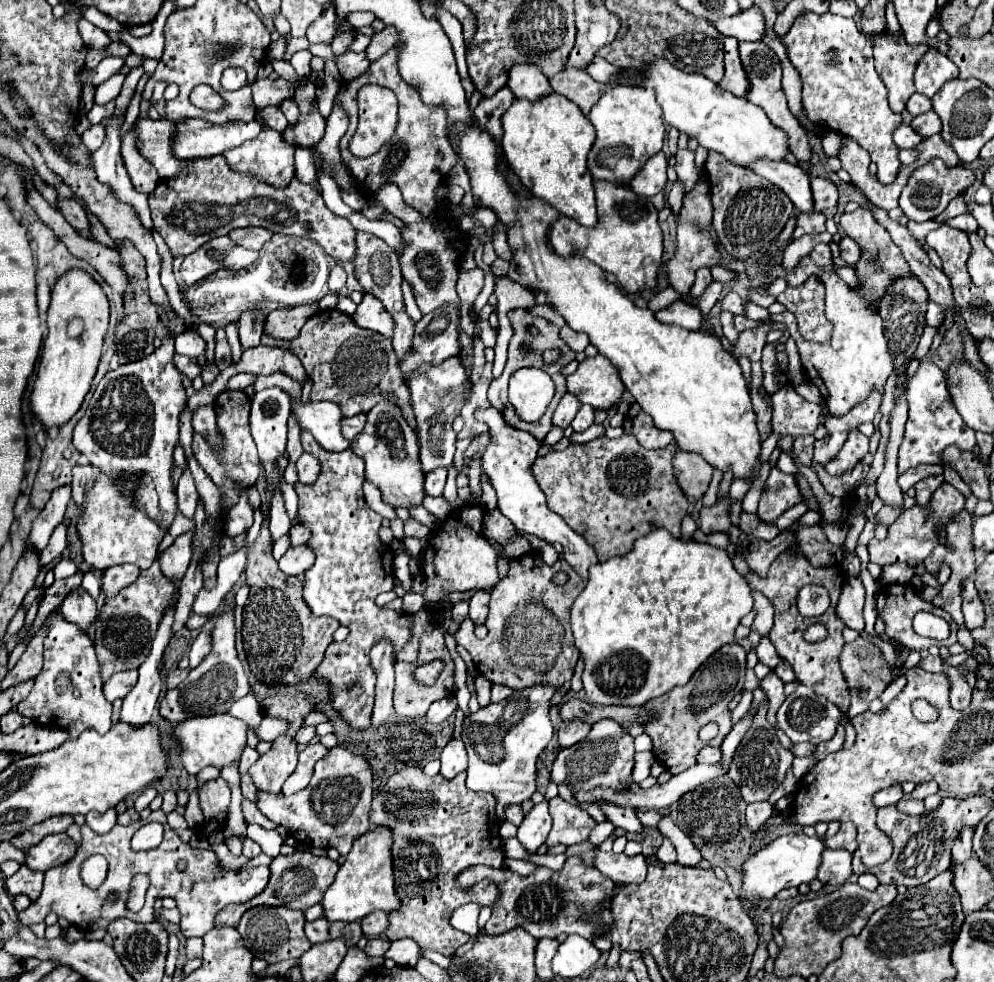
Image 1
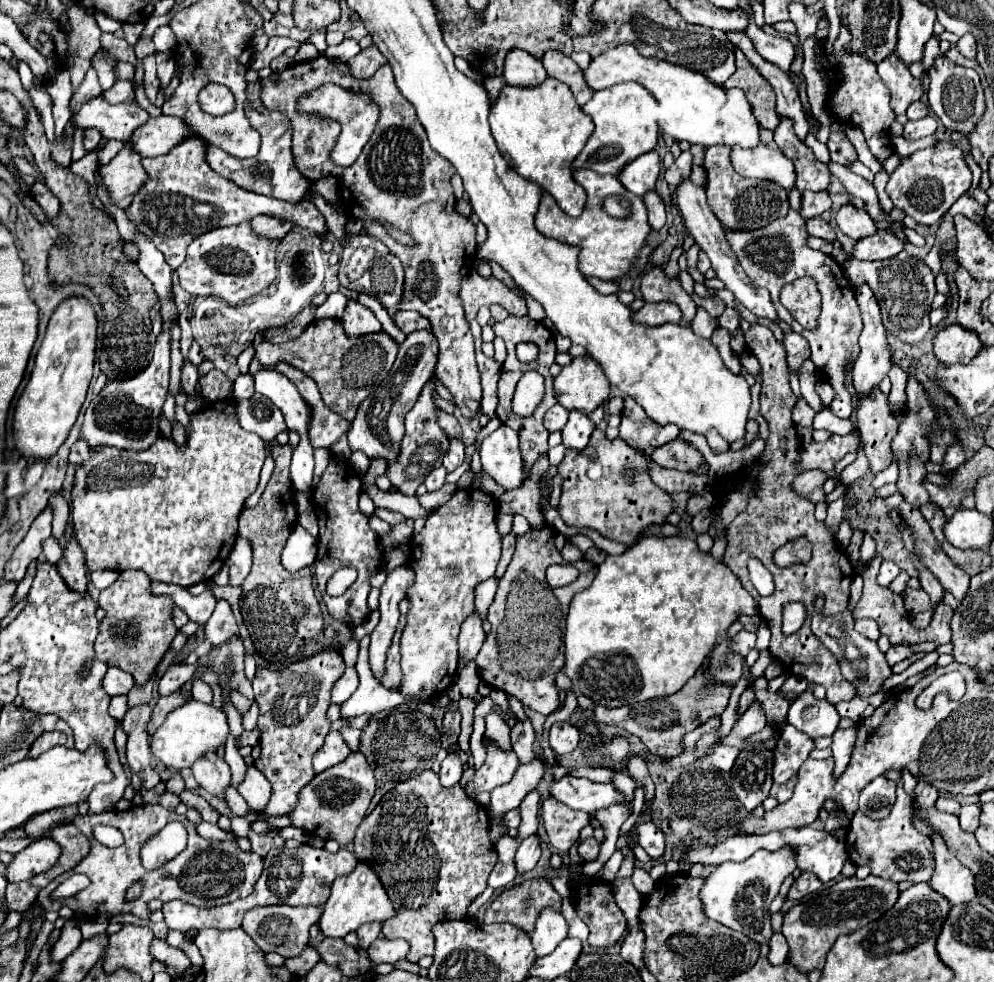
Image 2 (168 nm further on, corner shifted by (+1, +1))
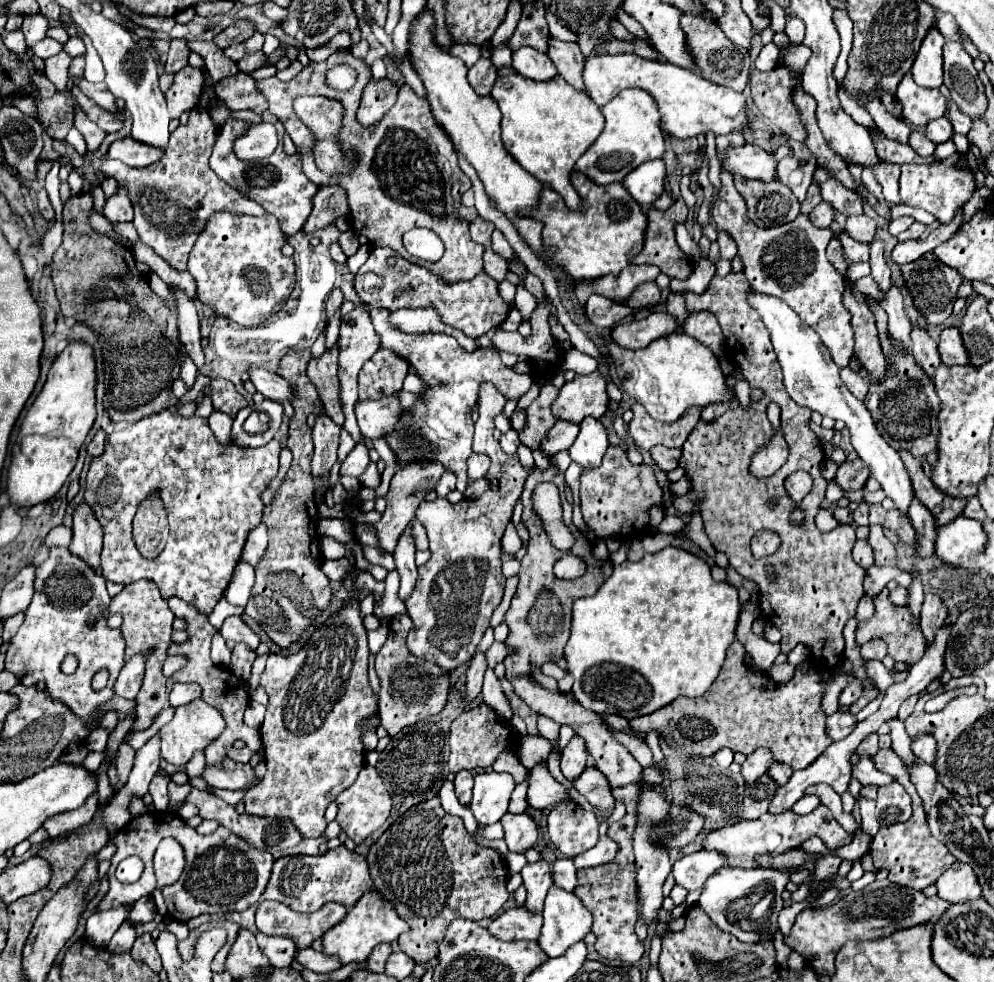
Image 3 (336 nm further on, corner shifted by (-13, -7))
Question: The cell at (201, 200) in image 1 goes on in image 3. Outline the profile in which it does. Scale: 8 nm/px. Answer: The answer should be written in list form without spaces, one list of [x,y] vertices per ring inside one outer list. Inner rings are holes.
[[[193,108],[189,122],[171,134],[169,148],[159,162],[147,168],[131,168],[119,160],[103,160],[99,166],[103,178],[115,178],[119,186],[127,188],[131,204],[135,208],[133,224],[141,240],[159,256],[163,256],[175,270],[187,270],[187,256],[195,244],[195,236],[199,236],[199,228],[203,228],[203,222],[209,220],[211,212],[227,210],[263,216],[263,208],[259,204],[227,186],[209,168],[215,136],[217,130],[209,112]]]

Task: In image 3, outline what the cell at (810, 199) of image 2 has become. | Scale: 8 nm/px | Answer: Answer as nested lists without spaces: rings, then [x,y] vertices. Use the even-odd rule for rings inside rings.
[[[819,202],[811,212],[809,212],[809,220],[817,226],[817,228],[829,228],[833,222],[833,208],[827,202]]]

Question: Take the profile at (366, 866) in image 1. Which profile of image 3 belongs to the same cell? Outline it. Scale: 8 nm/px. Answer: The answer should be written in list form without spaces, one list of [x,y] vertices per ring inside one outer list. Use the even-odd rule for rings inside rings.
[[[371,890],[361,896],[361,900],[349,910],[349,914],[345,916],[343,922],[339,922],[335,928],[331,928],[323,934],[323,954],[337,956],[341,960],[341,964],[351,964],[351,962],[361,964],[367,960],[367,956],[371,954],[371,950],[377,944],[393,942],[403,932],[407,932],[407,924],[403,922],[403,918],[397,916],[395,908],[391,908],[391,904],[387,904],[379,896],[379,892]]]

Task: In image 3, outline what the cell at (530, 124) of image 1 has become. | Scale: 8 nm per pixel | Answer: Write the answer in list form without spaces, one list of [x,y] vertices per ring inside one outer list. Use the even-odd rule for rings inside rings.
[[[523,46],[517,52],[513,52],[513,68],[519,74],[499,76],[491,88],[491,98],[497,102],[503,116],[501,118],[503,146],[541,184],[547,184],[555,192],[559,192],[571,210],[579,210],[581,198],[575,192],[569,174],[577,158],[603,132],[605,118],[599,106],[583,90],[575,90],[561,76],[555,76],[557,68],[555,64],[551,64],[551,58],[547,54],[537,52],[531,46]]]

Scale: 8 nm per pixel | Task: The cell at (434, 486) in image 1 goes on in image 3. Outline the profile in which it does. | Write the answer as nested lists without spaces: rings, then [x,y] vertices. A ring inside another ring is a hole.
[[[445,472],[445,474],[439,478],[439,482],[437,482],[437,486],[435,486],[435,492],[437,492],[439,496],[447,496],[451,490],[455,490],[455,476],[451,476],[451,472]]]

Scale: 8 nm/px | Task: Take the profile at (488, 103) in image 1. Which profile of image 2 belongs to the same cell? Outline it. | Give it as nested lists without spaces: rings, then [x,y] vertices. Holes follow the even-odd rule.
[[[499,76],[499,78],[485,78],[485,80],[483,80],[483,86],[485,86],[485,90],[487,90],[487,94],[489,94],[489,100],[491,100],[491,104],[493,104],[493,102],[497,100],[501,88],[507,86],[507,82],[505,82],[503,76]]]

